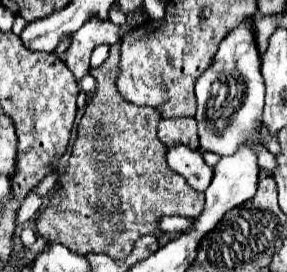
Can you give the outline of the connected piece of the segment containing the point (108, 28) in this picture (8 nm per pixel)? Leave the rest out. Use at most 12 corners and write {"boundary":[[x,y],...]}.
{"boundary":[[91,18],[65,52],[77,82],[89,76],[89,56],[99,44],[119,42],[119,28]]}

